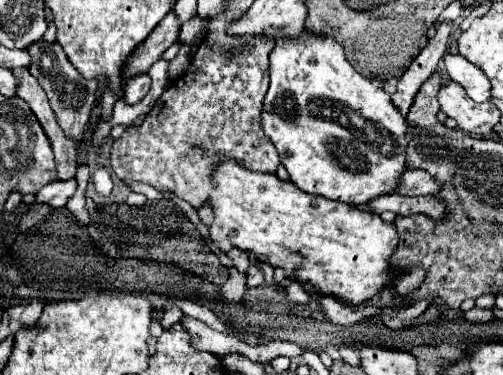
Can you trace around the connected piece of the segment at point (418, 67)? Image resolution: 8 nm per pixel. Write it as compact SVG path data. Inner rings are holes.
M440 24L436 28L436 36L428 40L428 46L416 56L416 60L398 80L398 92L392 94L392 102L402 116L408 114L420 86L436 72L440 58L446 54L450 34L452 34L452 24Z

